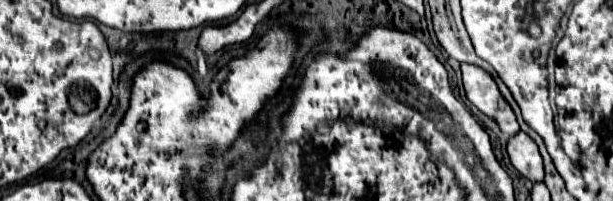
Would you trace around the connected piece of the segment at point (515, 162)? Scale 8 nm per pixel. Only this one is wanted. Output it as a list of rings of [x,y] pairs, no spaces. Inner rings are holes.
[[[521,131],[513,139],[509,139],[507,153],[509,153],[511,165],[523,177],[527,177],[531,183],[543,181],[543,159],[539,155],[539,149],[537,149],[535,141],[529,135],[525,135]]]

